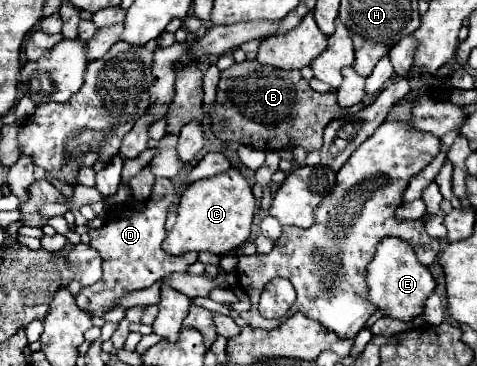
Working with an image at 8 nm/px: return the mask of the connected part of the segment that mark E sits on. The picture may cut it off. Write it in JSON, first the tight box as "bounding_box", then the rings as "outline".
{"bounding_box":[368,237,436,321],"outline":[[[384,237],[378,247],[374,259],[368,263],[368,299],[378,307],[384,309],[388,317],[410,321],[418,313],[422,313],[424,301],[434,291],[436,283],[426,265],[418,261],[414,247],[398,237]]]}

